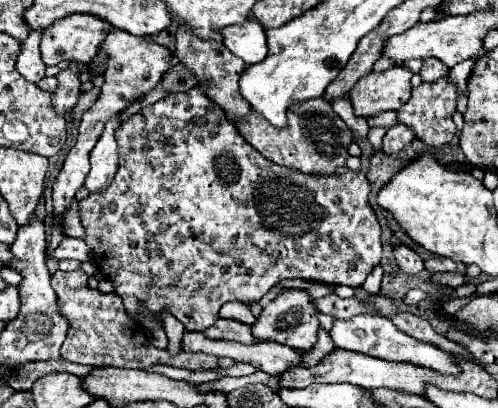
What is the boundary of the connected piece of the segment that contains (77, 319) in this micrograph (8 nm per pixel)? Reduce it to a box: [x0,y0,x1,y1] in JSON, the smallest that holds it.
[52,270,218,370]

